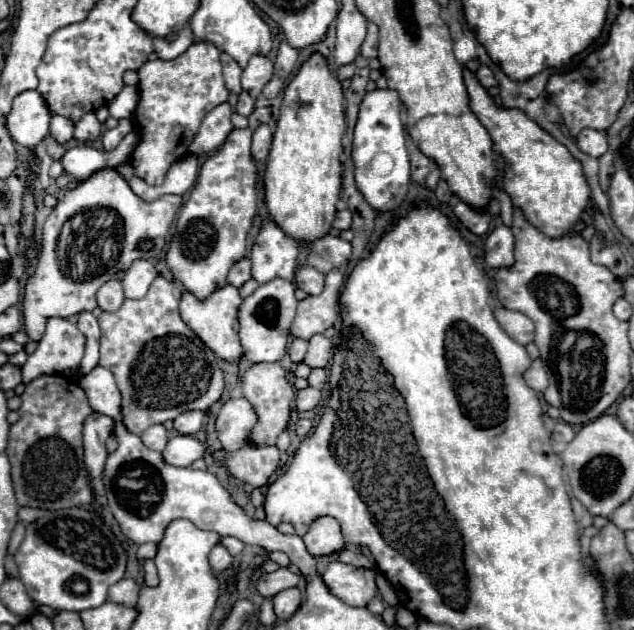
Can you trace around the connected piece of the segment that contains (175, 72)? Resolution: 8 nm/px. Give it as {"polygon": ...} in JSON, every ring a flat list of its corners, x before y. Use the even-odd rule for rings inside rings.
{"polygon":[[193,42,173,60,157,58,153,62,145,62,137,72,141,100,133,120,141,128,141,140,135,146,129,164,147,184,159,186,163,184,171,164,187,152,187,146,197,134,207,110,225,102,229,90,223,84,219,50,207,42]]}

